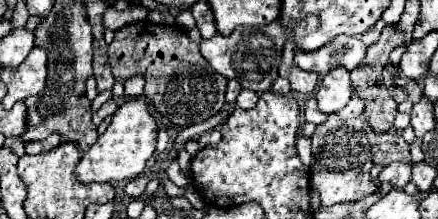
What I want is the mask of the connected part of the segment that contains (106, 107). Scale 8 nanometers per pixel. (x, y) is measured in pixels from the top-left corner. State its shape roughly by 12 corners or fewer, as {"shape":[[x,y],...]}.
{"shape":[[116,99],[106,101],[94,113],[94,125],[108,115],[112,115],[120,107]]}

